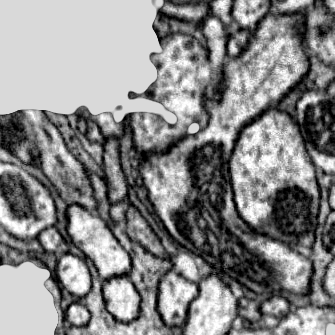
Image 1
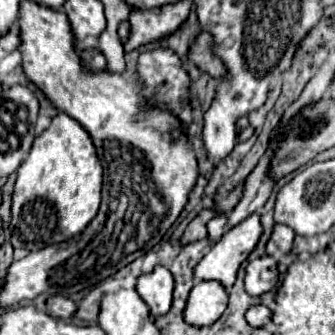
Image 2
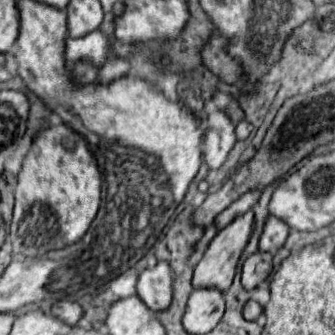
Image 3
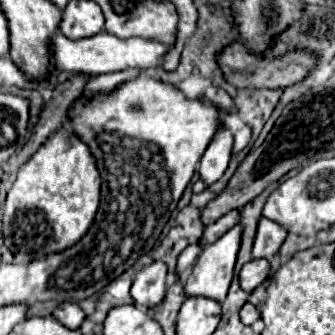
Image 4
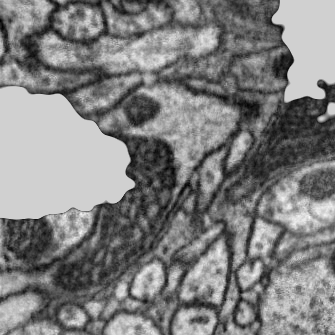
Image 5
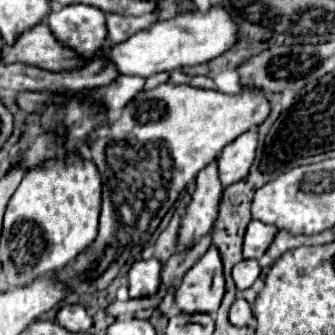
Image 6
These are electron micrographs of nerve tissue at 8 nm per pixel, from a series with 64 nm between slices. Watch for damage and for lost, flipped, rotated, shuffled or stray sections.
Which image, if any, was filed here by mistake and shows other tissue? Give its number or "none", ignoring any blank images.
none

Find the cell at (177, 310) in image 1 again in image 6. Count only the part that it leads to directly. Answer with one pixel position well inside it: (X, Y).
(144, 276)

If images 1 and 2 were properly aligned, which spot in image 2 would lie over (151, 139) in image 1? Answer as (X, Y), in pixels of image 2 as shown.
(181, 143)

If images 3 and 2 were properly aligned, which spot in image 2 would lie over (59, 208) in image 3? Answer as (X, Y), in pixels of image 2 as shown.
(56, 207)

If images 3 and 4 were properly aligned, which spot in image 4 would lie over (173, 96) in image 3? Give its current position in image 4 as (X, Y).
(171, 92)

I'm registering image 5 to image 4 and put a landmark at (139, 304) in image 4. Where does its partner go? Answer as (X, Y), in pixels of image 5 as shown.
(139, 304)

